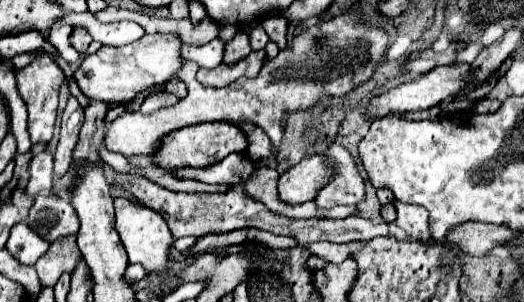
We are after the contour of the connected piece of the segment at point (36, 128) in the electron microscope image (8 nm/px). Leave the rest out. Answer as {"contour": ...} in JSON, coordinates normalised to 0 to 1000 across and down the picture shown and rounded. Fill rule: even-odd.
{"contour":[[[71,172],[71,192],[59,219],[32,232],[32,285],[36,311],[44,318],[52,364],[55,364],[55,444],[59,470],[94,470],[101,450],[101,417],[105,417],[105,371],[109,371],[109,298],[120,272],[120,238],[116,225],[97,199],[94,179]]]}

